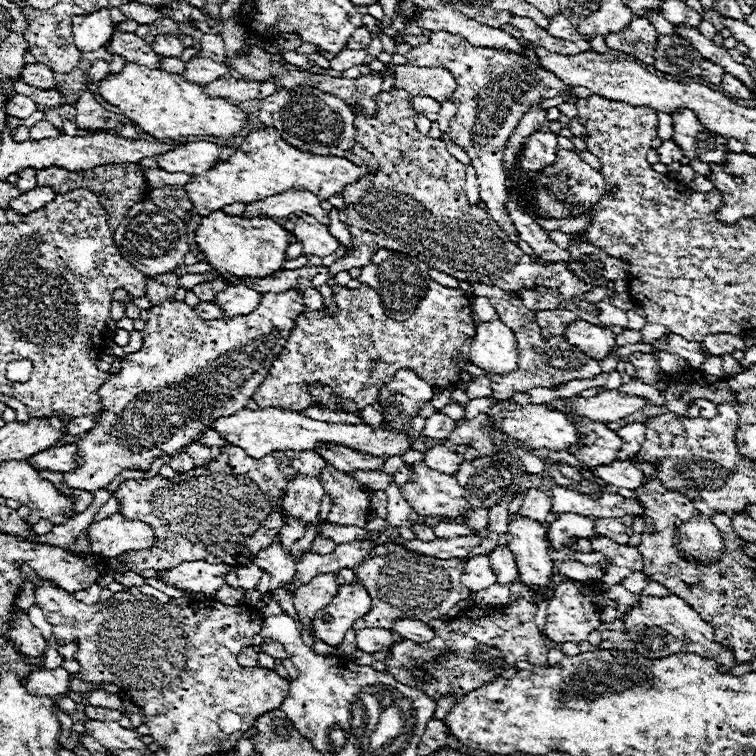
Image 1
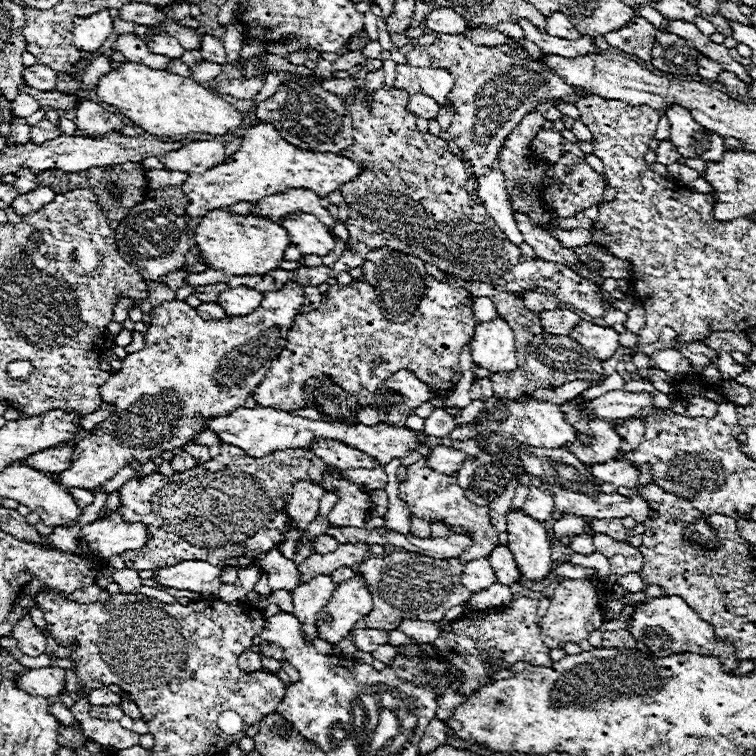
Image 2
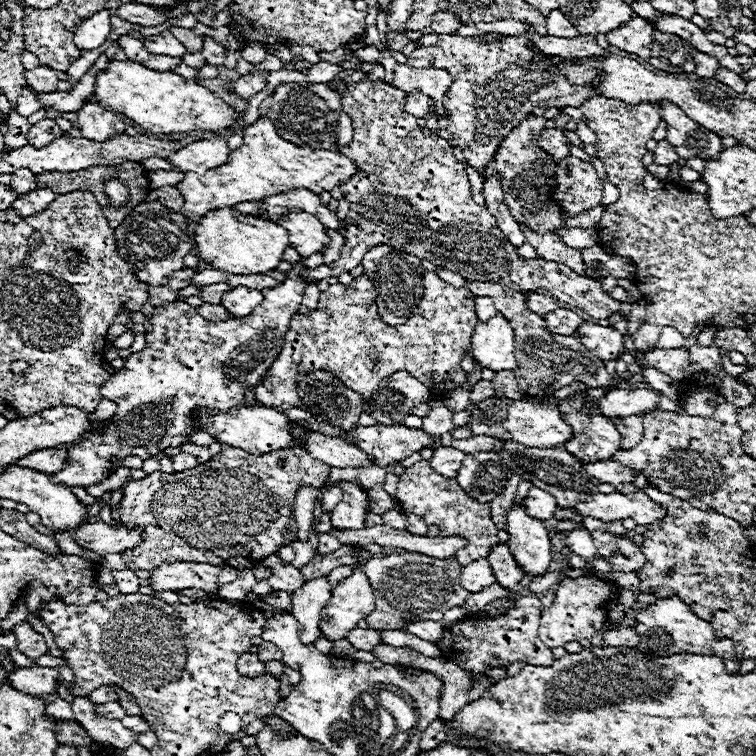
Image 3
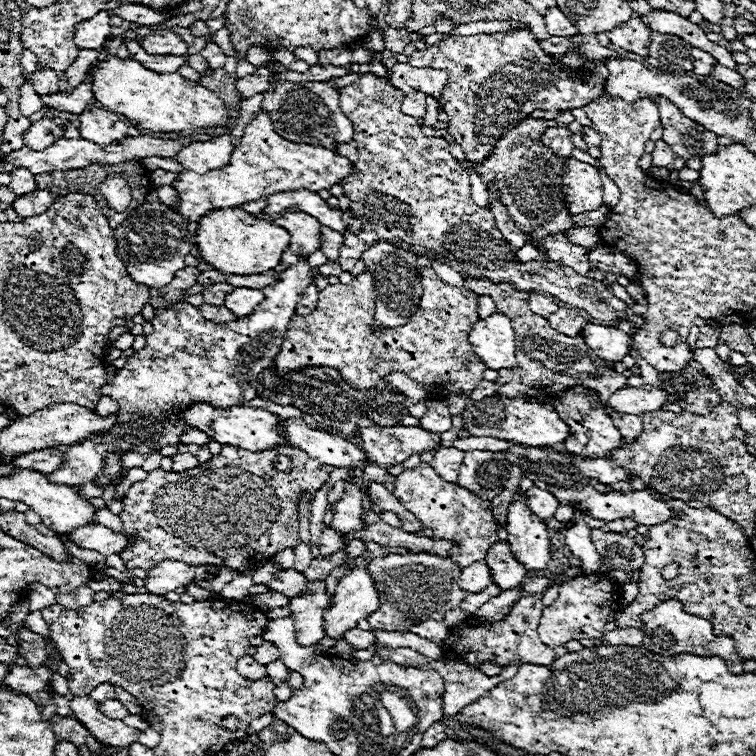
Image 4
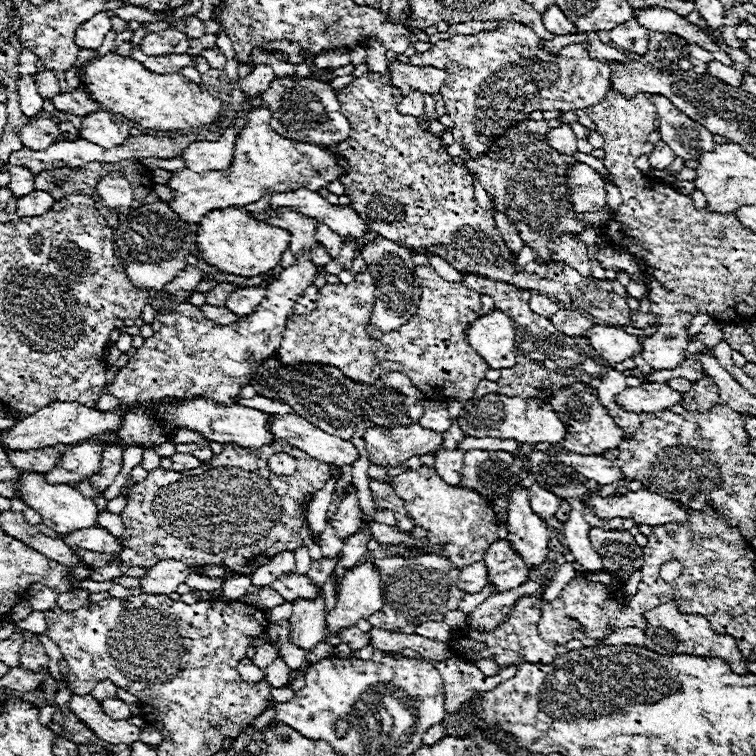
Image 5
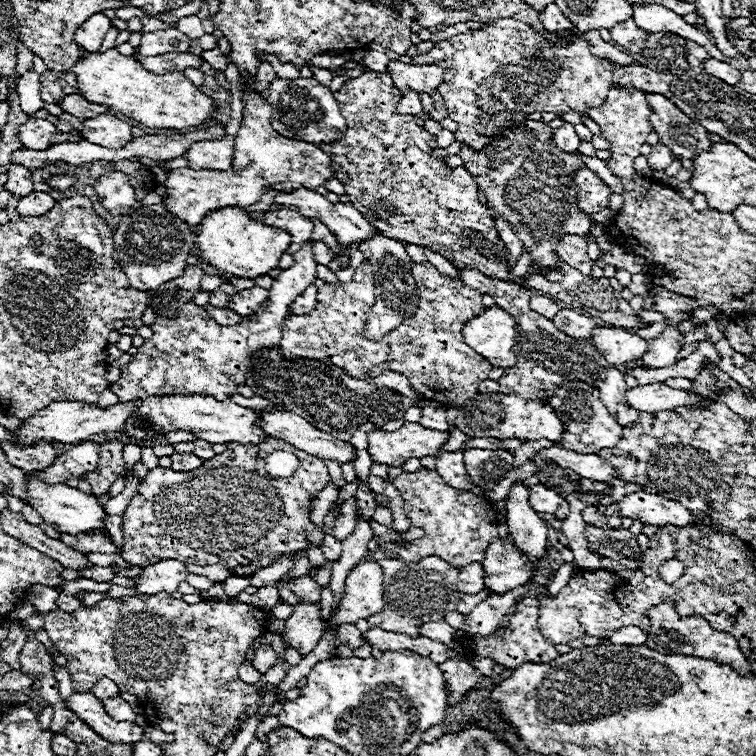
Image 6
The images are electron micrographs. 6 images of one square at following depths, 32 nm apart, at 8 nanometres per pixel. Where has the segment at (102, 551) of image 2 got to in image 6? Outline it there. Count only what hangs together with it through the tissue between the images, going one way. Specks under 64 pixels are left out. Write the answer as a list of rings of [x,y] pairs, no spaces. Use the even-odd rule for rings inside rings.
[[[90,530],[88,534],[62,534],[62,542],[66,542],[70,548],[78,552],[100,552],[100,554],[114,554],[118,552],[118,546],[114,540],[104,532]]]

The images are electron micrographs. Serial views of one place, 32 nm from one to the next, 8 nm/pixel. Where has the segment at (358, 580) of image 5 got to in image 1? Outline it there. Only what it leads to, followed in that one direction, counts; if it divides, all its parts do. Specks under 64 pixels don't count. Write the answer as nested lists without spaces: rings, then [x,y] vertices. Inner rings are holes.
[[[342,584],[334,600],[316,612],[312,620],[314,638],[330,646],[338,646],[354,620],[362,618],[372,608],[372,598],[358,584]]]

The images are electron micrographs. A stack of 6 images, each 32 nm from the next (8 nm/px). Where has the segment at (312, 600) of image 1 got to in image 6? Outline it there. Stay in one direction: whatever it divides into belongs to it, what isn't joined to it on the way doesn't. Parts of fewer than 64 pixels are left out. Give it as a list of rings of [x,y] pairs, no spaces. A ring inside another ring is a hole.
[[[306,602],[294,606],[294,614],[286,620],[286,644],[298,648],[302,654],[314,650],[314,646],[322,638],[322,630],[326,628],[326,622],[320,618],[320,608],[320,604],[312,606]]]

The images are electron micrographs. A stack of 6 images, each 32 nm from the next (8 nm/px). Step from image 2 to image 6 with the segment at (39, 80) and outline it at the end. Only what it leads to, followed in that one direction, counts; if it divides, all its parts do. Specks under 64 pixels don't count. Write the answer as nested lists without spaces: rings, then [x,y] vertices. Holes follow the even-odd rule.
[[[50,70],[46,74],[40,74],[40,92],[44,102],[50,102],[50,104],[54,104],[58,98],[64,96],[64,90],[58,84],[58,78]]]

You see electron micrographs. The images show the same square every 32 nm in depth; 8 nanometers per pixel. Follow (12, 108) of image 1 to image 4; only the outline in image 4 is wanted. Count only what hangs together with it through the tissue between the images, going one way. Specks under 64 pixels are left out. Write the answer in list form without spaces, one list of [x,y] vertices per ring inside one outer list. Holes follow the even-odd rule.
[[[28,80],[20,86],[20,100],[18,100],[18,104],[20,104],[20,114],[26,116],[26,118],[44,108],[40,96],[36,94],[34,86],[32,86]]]

